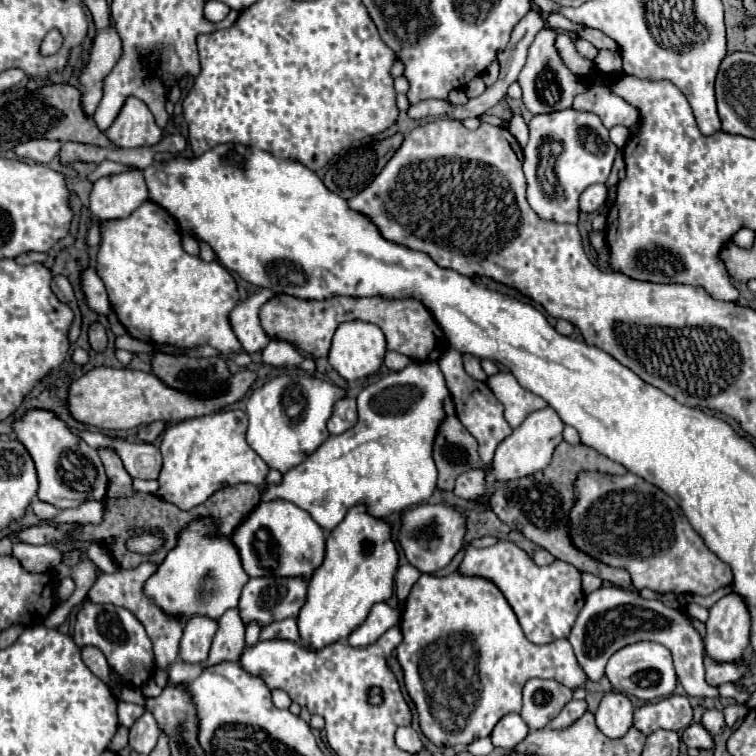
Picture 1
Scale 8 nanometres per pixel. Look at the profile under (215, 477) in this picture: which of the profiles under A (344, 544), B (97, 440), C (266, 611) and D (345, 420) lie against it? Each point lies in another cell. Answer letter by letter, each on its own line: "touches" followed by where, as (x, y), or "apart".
A: apart
B: touches (161, 460)
C: apart
D: apart

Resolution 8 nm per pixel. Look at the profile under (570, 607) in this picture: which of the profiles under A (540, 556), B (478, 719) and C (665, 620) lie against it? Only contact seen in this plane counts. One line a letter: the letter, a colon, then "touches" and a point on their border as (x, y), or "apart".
A: touches (540, 565)
B: touches (510, 607)
C: touches (576, 617)

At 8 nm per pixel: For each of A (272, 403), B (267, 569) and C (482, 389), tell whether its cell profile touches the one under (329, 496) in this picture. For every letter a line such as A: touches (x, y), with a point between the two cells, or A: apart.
A: touches (307, 455)
B: touches (300, 509)
C: touches (445, 378)

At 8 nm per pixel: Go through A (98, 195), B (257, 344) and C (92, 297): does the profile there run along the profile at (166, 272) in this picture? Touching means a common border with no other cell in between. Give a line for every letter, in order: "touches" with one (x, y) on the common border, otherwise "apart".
A: touches (120, 217)
B: touches (232, 328)
C: touches (105, 288)

